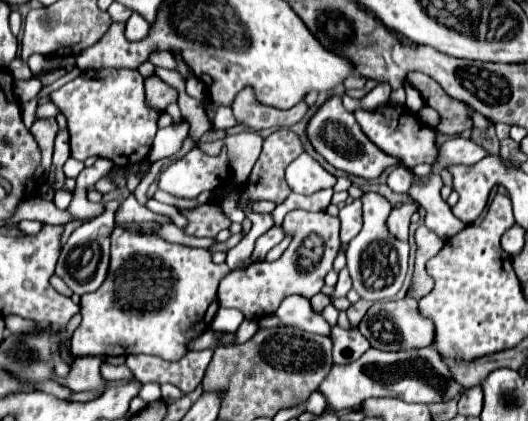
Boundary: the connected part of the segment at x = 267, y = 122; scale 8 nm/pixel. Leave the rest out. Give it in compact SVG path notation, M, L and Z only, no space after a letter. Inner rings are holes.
M247 86L243 88L237 96L235 102L231 104L233 116L237 118L239 124L249 126L249 128L275 128L275 126L295 126L297 122L303 120L303 116L309 112L307 104L297 104L289 110L279 110L273 106L263 106L255 102L253 90Z

